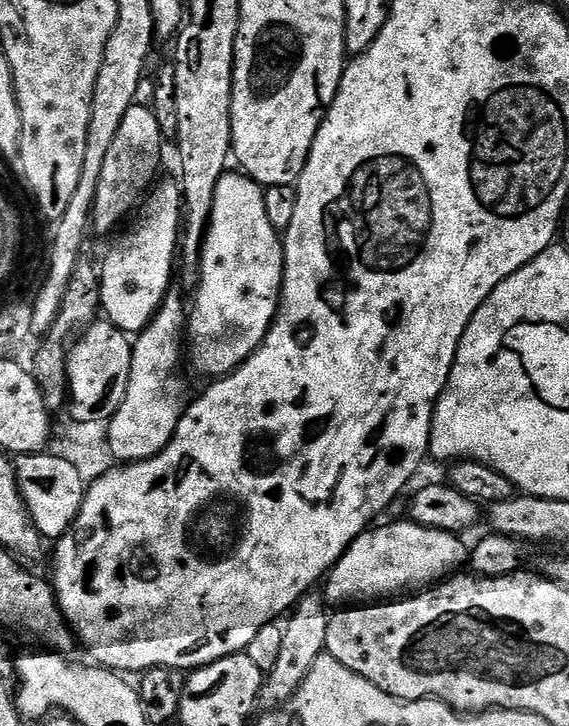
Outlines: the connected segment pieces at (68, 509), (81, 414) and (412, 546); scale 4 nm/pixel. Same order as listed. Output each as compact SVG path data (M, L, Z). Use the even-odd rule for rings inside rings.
M51 451L30 452L15 457L16 481L20 487L22 498L32 515L41 537L55 542L65 536L68 528L78 518L80 507L86 491L85 473L74 462L70 462L63 454L51 456Z
M106 318L97 319L73 343L68 350L68 394L71 400L70 409L77 425L89 424L90 422L105 422L112 419L112 415L122 406L126 398L126 390L130 382L130 362L132 361L133 341L121 330L116 328Z
M405 522L405 524L388 524L385 528L373 527L364 532L347 548L342 557L330 569L322 595L332 606L367 606L373 602L384 602L389 598L400 598L405 594L416 594L427 590L443 581L449 574L469 563L470 548L463 544L461 537L454 532L443 532L433 528L424 528L421 524Z

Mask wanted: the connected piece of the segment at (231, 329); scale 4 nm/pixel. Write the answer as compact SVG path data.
M228 170L217 183L213 208L200 252L200 283L194 289L196 301L191 301L186 316L186 356L207 378L230 375L245 364L272 329L272 320L280 306L280 288L284 284L284 245L281 233L270 226L266 218L266 198L260 183L243 171Z

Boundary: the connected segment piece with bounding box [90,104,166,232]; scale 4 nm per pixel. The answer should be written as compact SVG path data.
M133 104L130 110L126 110L126 118L122 118L122 126L118 126L114 142L110 142L110 154L106 154L102 174L98 178L98 190L90 219L93 229L112 232L124 219L127 221L133 215L134 209L145 199L157 179L155 176L160 168L160 151L164 144L166 138L162 130L158 130L158 118L151 108Z

